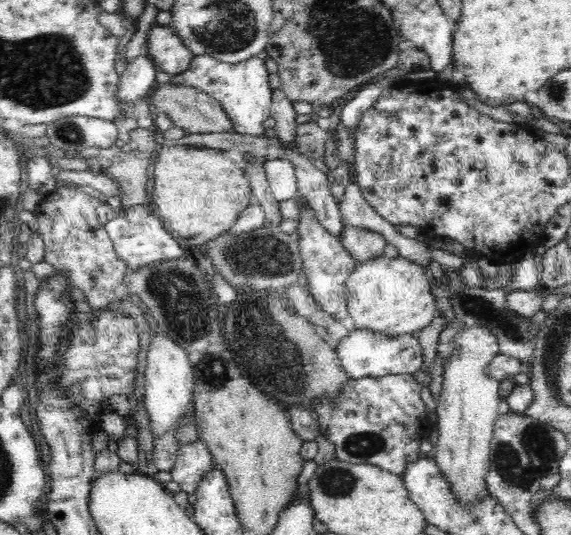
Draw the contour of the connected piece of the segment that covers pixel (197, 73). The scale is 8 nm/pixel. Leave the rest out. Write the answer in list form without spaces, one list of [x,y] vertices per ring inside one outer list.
[[[200,55],[192,58],[187,70],[178,74],[174,80],[170,81],[170,84],[198,89],[199,92],[218,99],[231,120],[234,131],[262,137],[265,131],[262,122],[270,118],[273,93],[268,82],[269,75],[264,65],[263,55],[254,55],[238,63],[220,62],[210,55]]]

